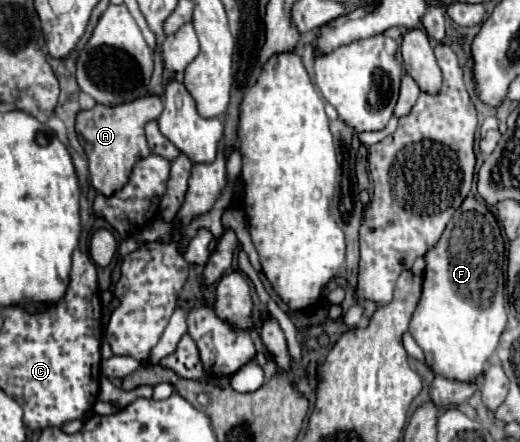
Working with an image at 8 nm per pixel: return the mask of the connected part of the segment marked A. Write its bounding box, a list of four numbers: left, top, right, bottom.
[76,96,162,198]

